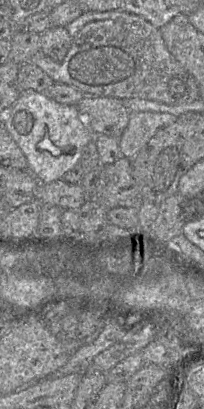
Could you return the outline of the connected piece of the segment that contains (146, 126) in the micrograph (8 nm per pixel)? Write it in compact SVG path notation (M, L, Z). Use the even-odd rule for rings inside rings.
M130 112L128 125L118 138L122 157L133 158L159 129L174 123L176 119L169 113Z

